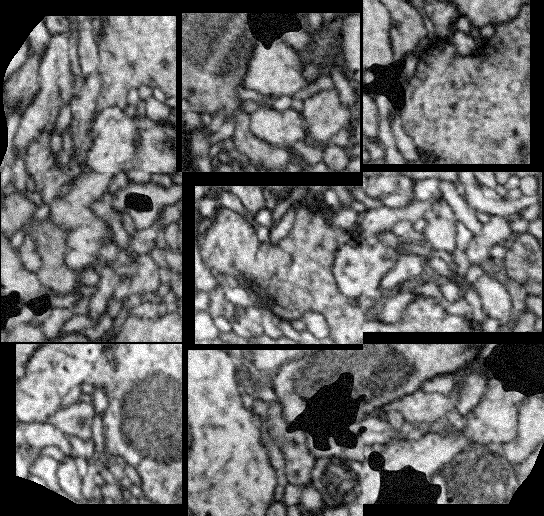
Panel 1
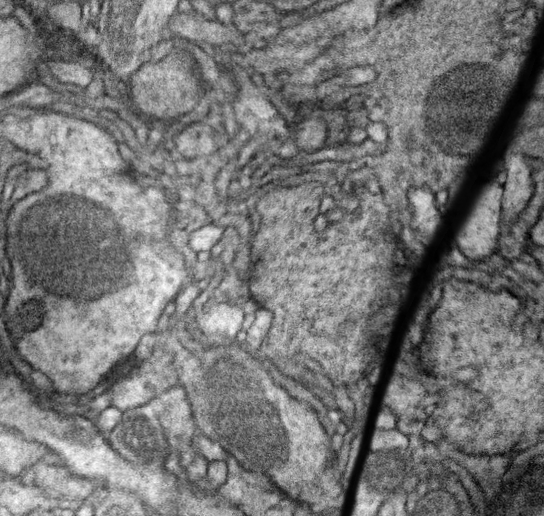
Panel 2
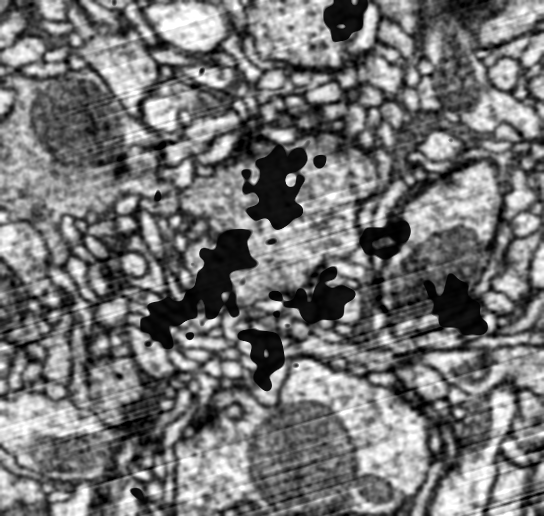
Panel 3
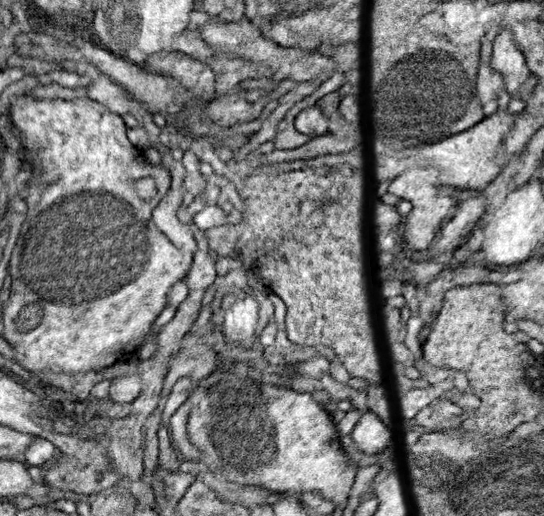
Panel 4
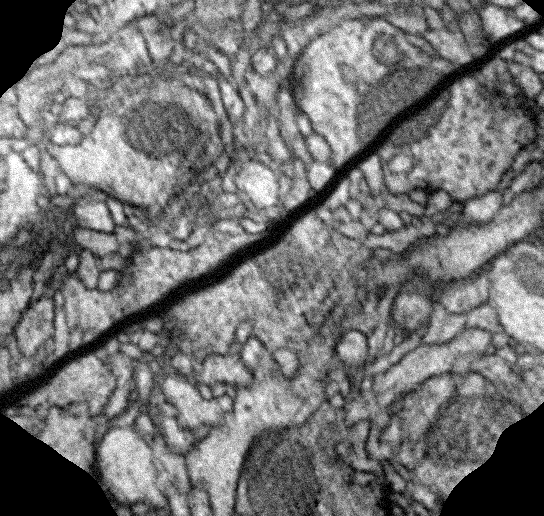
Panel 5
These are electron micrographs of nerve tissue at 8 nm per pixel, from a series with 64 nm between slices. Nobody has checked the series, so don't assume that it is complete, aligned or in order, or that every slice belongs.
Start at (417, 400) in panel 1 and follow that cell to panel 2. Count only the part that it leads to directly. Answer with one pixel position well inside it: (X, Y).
(251, 500)

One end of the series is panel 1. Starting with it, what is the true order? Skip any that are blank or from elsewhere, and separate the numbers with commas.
1, 2, 3, 4, 5

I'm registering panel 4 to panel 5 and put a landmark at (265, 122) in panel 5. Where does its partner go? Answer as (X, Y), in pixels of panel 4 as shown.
(183, 352)

